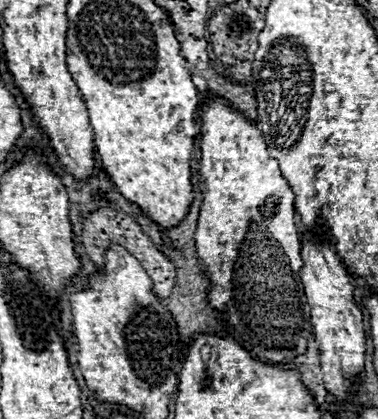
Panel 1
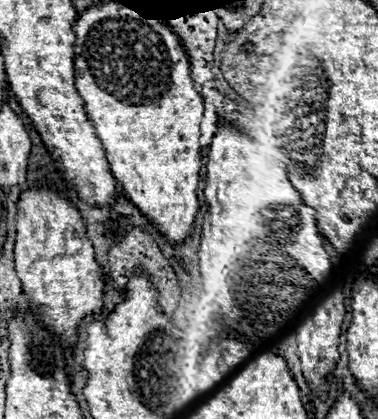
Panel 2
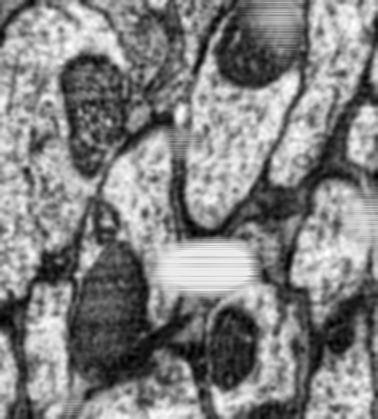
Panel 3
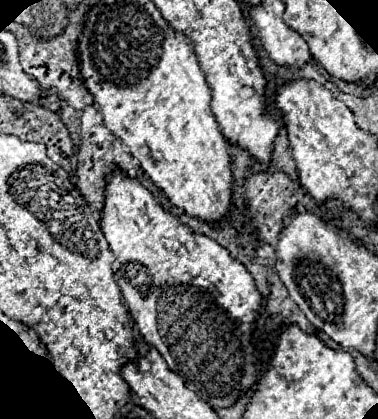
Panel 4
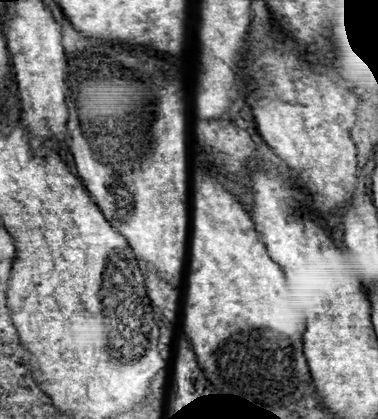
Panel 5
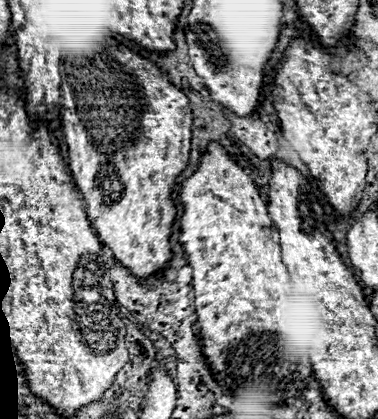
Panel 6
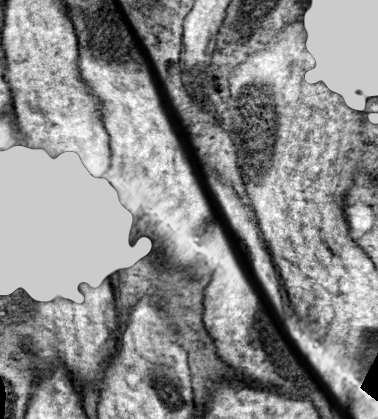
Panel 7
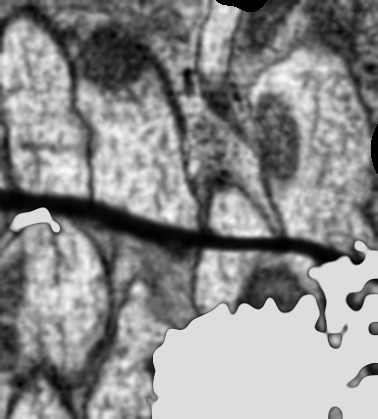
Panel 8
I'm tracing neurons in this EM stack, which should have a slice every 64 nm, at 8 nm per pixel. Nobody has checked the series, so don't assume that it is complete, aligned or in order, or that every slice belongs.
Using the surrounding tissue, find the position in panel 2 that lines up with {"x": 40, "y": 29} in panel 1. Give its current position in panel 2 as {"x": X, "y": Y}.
{"x": 42, "y": 47}

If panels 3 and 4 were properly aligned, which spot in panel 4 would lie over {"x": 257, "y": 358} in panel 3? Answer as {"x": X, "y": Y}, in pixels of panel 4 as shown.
{"x": 342, "y": 275}

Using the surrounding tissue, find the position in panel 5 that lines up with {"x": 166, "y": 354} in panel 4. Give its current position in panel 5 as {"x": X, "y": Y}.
{"x": 76, "y": 135}

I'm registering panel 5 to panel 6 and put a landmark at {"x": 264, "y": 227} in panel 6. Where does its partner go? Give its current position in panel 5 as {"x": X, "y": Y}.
{"x": 247, "y": 230}

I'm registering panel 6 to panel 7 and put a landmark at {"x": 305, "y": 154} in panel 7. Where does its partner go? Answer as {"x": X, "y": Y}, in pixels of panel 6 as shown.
{"x": 41, "y": 285}

